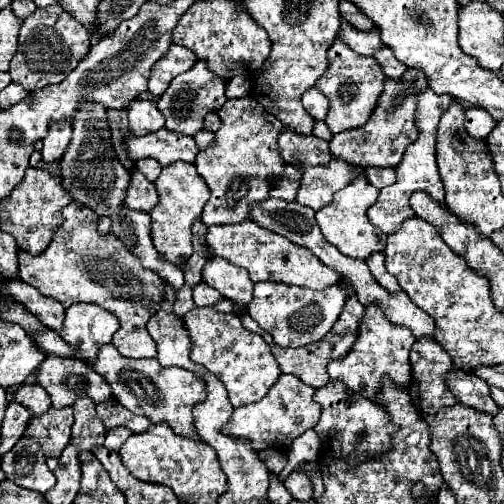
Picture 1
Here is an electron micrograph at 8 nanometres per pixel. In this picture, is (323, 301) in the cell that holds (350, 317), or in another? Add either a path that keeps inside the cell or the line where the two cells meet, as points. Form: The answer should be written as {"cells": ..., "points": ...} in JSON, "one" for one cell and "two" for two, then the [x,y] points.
{"cells":"two","points":[[271,342],[281,348],[300,348],[321,341],[338,320],[347,299],[347,292],[345,292],[340,283]]}

